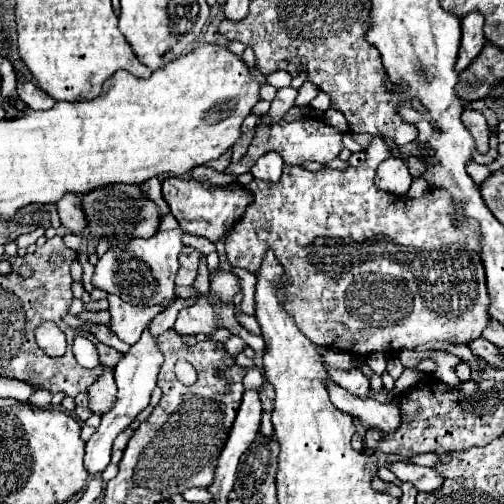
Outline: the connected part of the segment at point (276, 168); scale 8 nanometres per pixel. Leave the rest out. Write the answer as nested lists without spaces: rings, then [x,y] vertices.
[[[271,152],[267,156],[261,156],[255,164],[255,168],[251,168],[251,174],[259,180],[267,180],[267,182],[279,182],[281,174],[283,174],[283,160],[277,152]]]

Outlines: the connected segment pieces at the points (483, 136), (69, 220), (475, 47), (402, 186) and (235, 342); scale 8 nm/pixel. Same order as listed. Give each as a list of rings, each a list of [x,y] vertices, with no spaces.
[[[465,108],[461,120],[463,120],[465,128],[473,134],[475,144],[477,144],[477,152],[479,154],[485,154],[489,150],[489,136],[491,136],[491,130],[487,126],[485,116],[481,112],[475,112],[471,108]]]
[[[67,192],[59,202],[57,202],[57,212],[61,218],[61,224],[65,228],[69,228],[73,234],[79,234],[85,228],[85,220],[83,220],[83,210],[79,204],[79,198],[71,192]]]
[[[477,10],[469,12],[465,18],[461,18],[461,28],[463,28],[463,44],[459,48],[459,58],[457,58],[457,70],[465,70],[483,50],[485,46],[485,34],[483,34],[483,24],[485,18]]]
[[[387,158],[377,168],[375,184],[377,184],[377,188],[381,188],[385,192],[403,196],[403,194],[407,194],[411,182],[413,182],[413,176],[407,168],[407,162],[401,158]]]
[[[229,336],[225,342],[221,342],[223,344],[223,348],[231,354],[231,356],[237,356],[239,352],[243,352],[243,348],[245,348],[245,342],[239,338],[239,336]]]

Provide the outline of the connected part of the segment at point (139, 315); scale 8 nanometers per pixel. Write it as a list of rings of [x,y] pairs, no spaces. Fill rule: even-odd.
[[[109,294],[109,312],[111,312],[111,330],[127,344],[135,344],[145,330],[145,326],[171,302],[175,302],[177,296],[171,300],[163,300],[157,306],[131,306],[123,302],[119,296]]]

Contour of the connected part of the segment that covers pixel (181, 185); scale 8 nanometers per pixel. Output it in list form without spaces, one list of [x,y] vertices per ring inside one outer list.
[[[165,178],[163,180],[163,198],[171,208],[171,214],[177,218],[179,226],[187,234],[205,236],[211,242],[221,240],[227,232],[241,220],[245,208],[251,204],[251,194],[241,184],[231,186],[205,186],[197,180],[183,180],[183,178]]]

